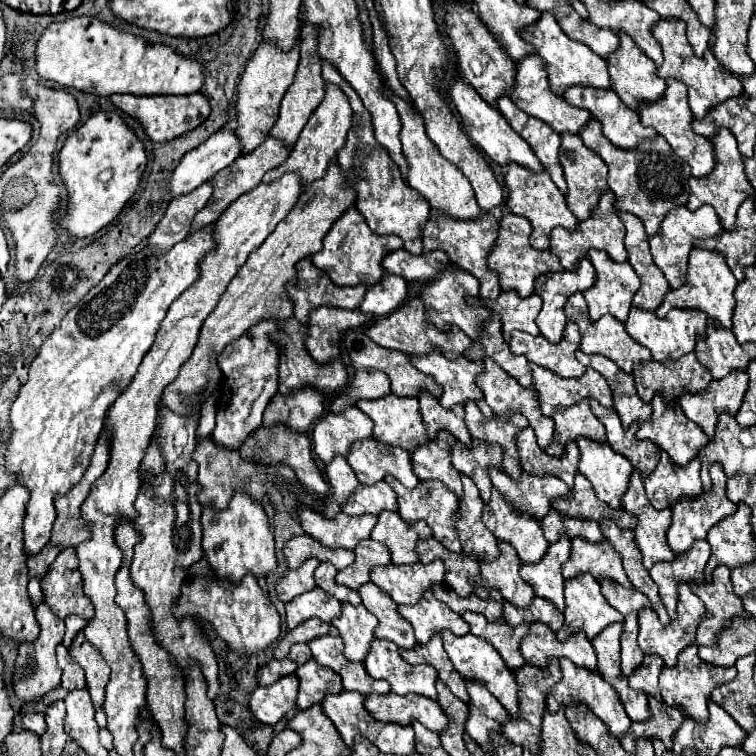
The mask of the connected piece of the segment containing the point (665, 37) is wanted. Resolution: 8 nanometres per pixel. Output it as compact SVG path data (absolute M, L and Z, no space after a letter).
M661 18L655 26L653 26L653 36L659 42L661 50L663 50L663 64L661 68L657 68L657 74L661 78L677 78L679 82L683 82L689 90L689 106L695 118L703 118L713 106L725 102L727 98L733 98L735 94L741 94L741 82L735 74L727 72L721 62L715 58L713 50L705 50L705 54L701 58L697 58L687 42L685 36L685 22L677 20L677 18Z

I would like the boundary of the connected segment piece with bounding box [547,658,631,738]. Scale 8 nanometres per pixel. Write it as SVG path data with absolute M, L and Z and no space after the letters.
M561 658L559 662L561 662L561 680L547 694L547 710L555 712L555 710L559 710L561 704L569 706L573 702L585 702L589 706L589 710L607 724L609 732L613 736L621 738L621 734L625 734L625 730L629 730L631 720L625 714L625 708L623 708L623 704L617 696L617 690L613 686L609 686L599 674L595 674L595 672L583 668L583 666L575 666L569 658Z

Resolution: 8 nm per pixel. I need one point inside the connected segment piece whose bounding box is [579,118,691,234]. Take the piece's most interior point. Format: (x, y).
(647, 180)

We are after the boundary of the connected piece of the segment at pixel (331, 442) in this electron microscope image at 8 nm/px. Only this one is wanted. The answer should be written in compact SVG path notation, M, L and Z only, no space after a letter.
M347 406L339 414L329 412L313 428L313 446L317 456L327 464L333 456L345 456L355 440L371 438L373 422L357 406Z

